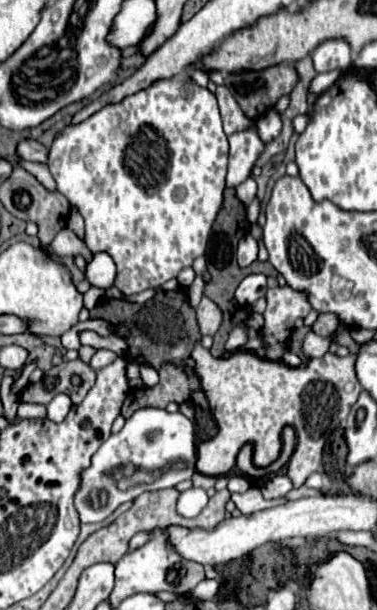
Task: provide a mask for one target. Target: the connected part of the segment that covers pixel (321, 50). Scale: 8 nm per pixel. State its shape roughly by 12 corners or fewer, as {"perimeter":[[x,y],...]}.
{"perimeter":[[327,39],[315,47],[317,73],[351,69],[345,39]]}

